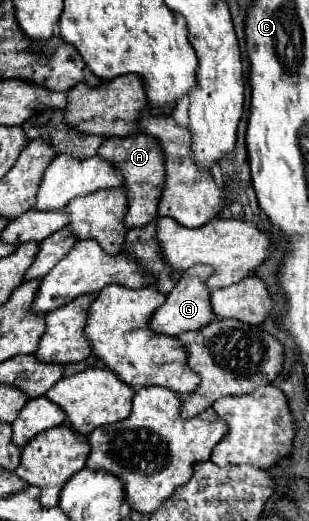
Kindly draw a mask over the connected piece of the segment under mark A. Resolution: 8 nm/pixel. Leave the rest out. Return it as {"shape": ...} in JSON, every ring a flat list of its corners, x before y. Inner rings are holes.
{"shape":[[140,134,138,136,112,136,108,138,100,150,98,156,112,162,122,174,124,174,124,188,128,192,128,214,124,218,128,228,136,228,136,226,144,226,150,220,154,220,158,216,158,200,162,196,162,188,164,188,164,180,166,180,166,172,164,172,164,152,158,144,158,140,152,140,152,136]]}

